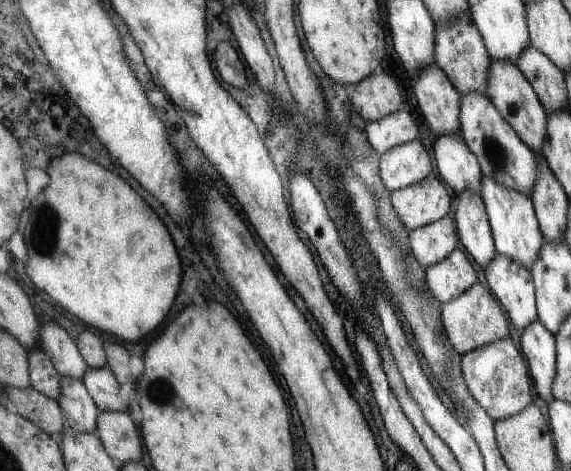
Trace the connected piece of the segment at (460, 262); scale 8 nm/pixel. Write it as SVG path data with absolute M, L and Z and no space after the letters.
M461 248L453 251L447 259L426 267L424 271L427 273L427 288L441 304L455 299L479 282L477 272L467 262L467 256Z

